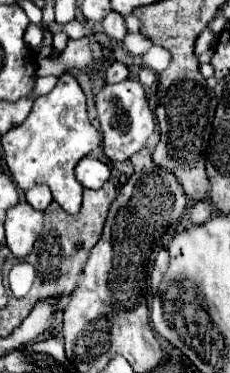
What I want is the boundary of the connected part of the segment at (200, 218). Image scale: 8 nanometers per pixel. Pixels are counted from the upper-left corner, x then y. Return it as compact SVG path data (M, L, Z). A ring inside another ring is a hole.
M196 201L190 207L190 221L194 225L202 225L210 217L210 213L212 213L212 209L210 209L210 205L206 201Z

